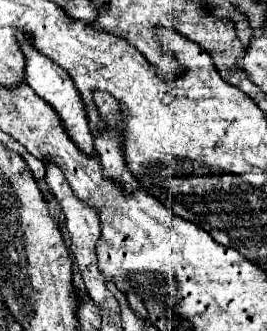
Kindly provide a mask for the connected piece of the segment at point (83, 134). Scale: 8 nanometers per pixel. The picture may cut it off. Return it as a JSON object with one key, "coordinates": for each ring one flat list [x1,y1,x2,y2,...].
{"coordinates":[[20,33,18,41,20,41,20,47,26,57,26,77,24,77,26,83,36,91,36,95,40,95,48,105,52,105,52,109,58,113,58,117,64,125,64,131,74,141,74,145,78,149,82,149,84,155,94,155,94,137,88,127,88,115,86,115,84,103,80,103,80,93,76,89,72,77,62,67,58,67,50,57,44,57,40,51,32,49,32,39,28,39,26,33]]}

